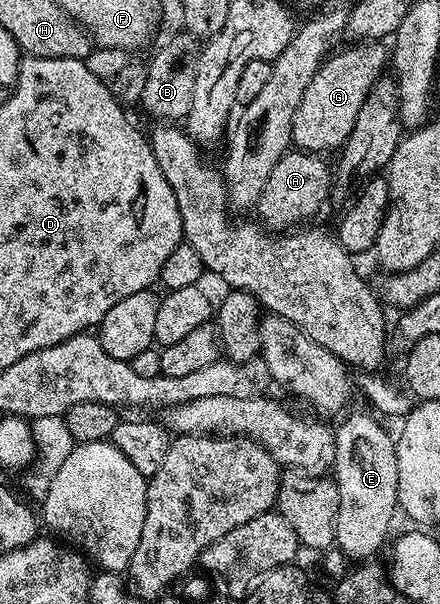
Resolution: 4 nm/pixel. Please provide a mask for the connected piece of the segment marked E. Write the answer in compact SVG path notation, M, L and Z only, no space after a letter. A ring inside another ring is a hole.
M355 411L343 419L335 433L333 478L339 494L334 546L351 561L370 560L388 542L391 518L399 507L396 440L378 423L374 414ZM387 539L387 540L386 540ZM371 555L371 556L370 556ZM359 559L359 560L355 560Z

